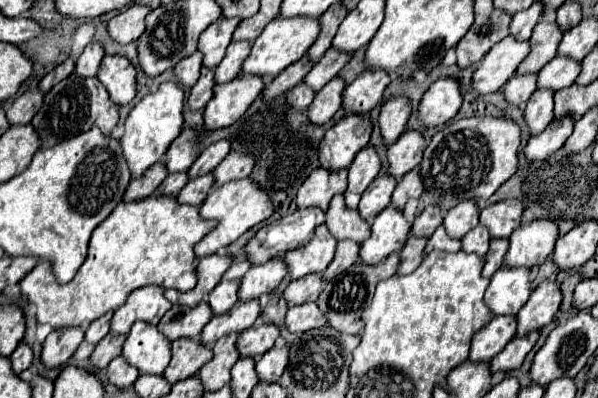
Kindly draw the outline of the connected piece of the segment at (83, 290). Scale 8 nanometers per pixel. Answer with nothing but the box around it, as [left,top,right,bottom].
[22,195,218,327]

